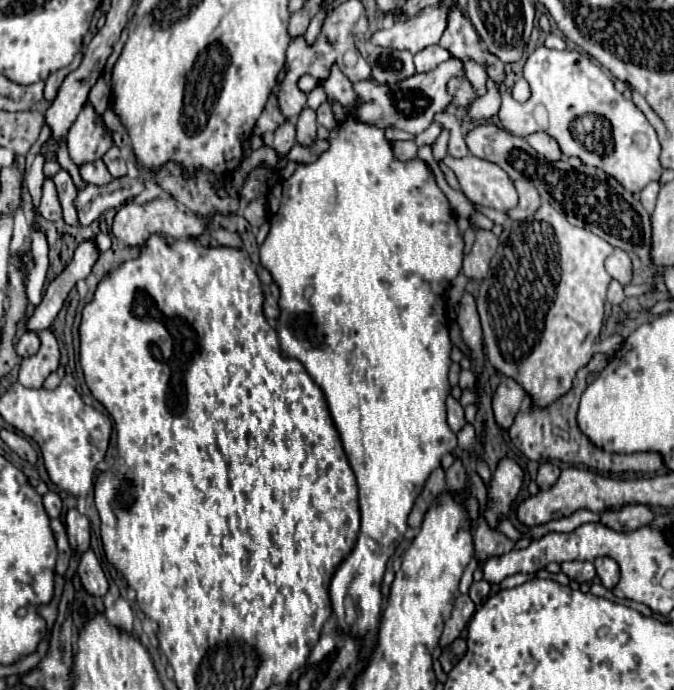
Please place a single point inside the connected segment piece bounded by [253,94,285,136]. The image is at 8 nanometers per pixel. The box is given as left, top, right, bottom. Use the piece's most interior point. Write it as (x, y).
(271, 118)

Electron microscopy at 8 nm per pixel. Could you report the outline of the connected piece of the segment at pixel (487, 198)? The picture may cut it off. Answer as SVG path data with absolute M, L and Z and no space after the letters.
M445 156L443 162L455 172L461 192L477 206L495 208L501 212L517 206L517 190L503 168L477 156L453 158Z

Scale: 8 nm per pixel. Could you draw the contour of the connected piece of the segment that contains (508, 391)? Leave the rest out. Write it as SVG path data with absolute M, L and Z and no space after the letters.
M503 378L499 382L493 396L493 412L501 428L507 430L513 424L513 418L519 412L523 398L525 398L525 390L513 378Z

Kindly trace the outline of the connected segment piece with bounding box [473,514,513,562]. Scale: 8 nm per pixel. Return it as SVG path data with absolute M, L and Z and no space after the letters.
M479 514L479 522L477 522L477 530L473 534L473 540L475 540L475 556L479 558L479 562L513 550L513 542L499 530L491 530L481 514Z

